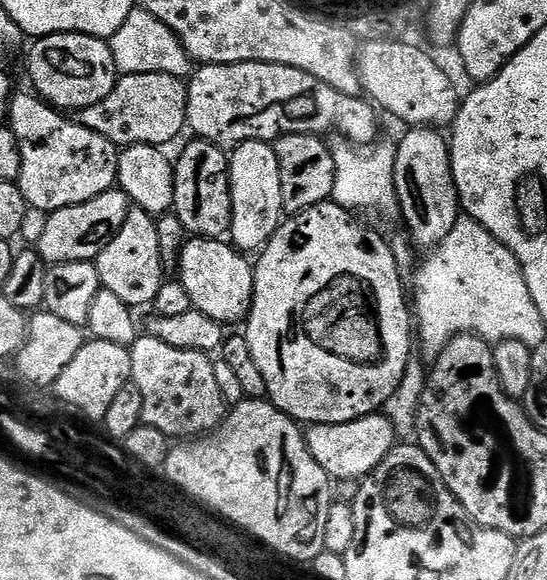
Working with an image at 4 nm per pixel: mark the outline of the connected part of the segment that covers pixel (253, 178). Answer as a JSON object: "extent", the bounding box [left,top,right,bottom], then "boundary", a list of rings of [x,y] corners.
{"extent":[228,142,286,252],"boundary":[[[244,142],[237,146],[230,154],[228,183],[232,201],[231,245],[241,252],[259,252],[272,239],[286,214],[275,149],[267,142]]]}

